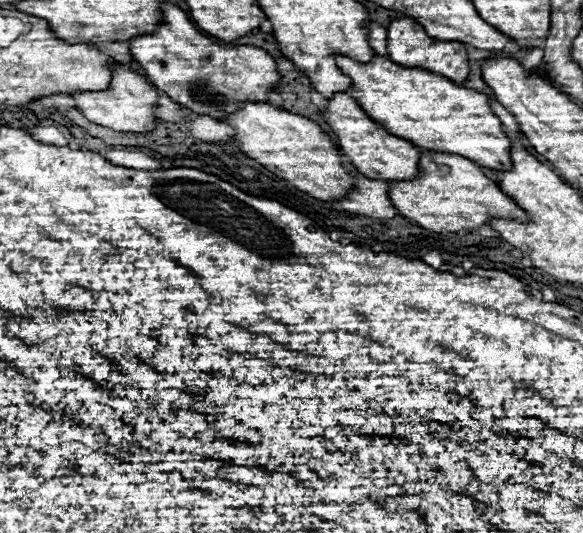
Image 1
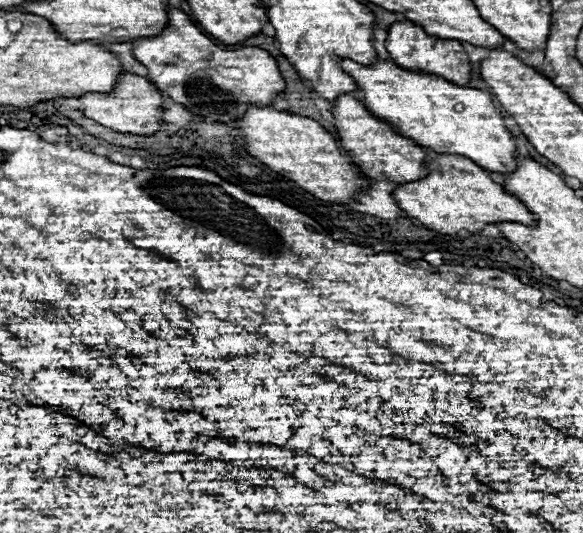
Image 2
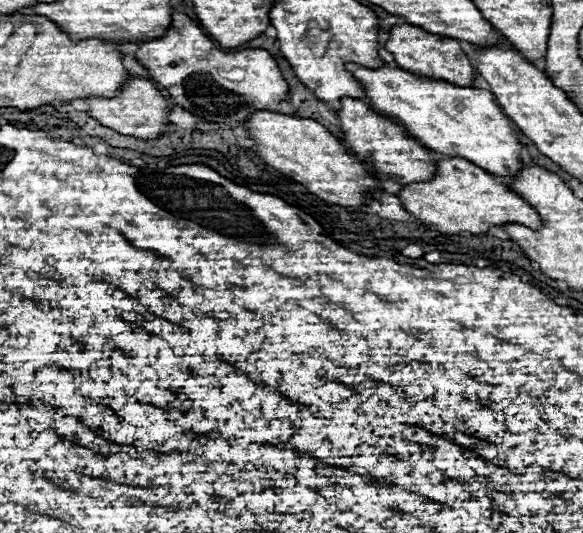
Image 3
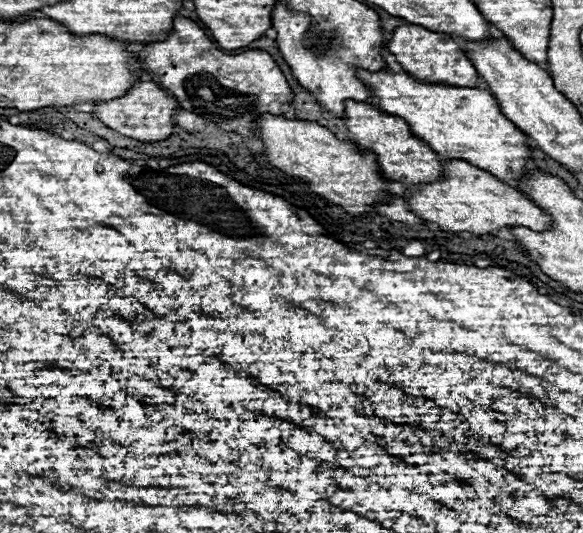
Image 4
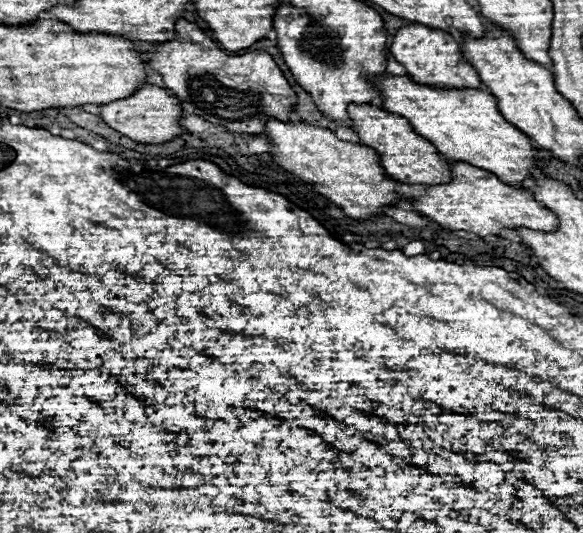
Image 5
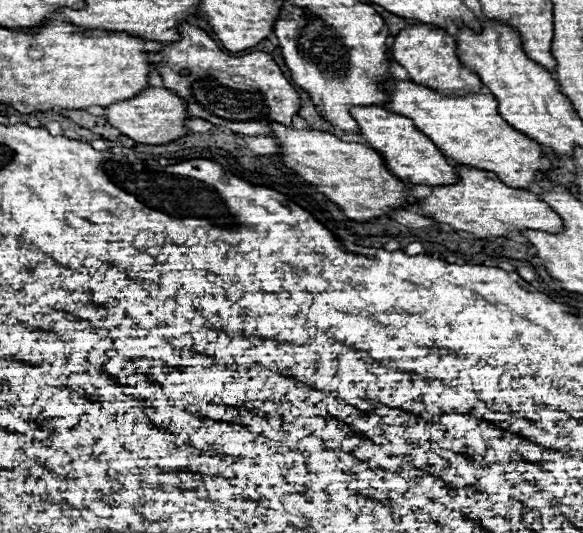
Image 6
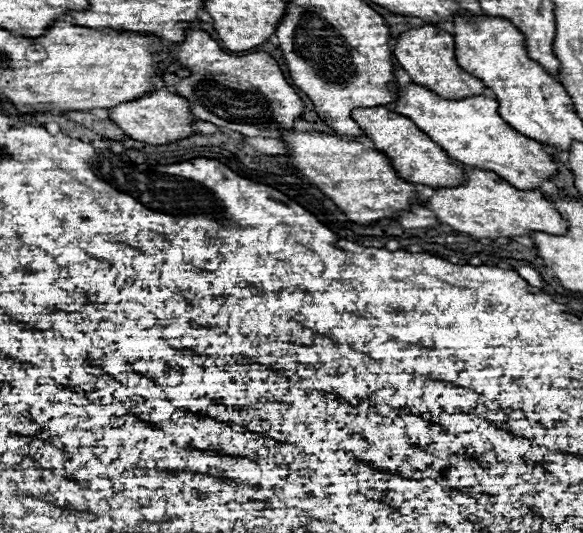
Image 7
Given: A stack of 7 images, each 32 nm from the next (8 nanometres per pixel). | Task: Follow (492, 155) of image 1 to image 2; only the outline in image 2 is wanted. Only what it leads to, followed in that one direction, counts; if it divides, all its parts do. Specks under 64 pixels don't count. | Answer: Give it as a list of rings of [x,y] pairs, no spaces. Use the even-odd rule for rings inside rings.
[[[344,58],[340,60],[340,66],[354,78],[358,88],[356,98],[366,110],[390,124],[404,138],[438,154],[470,158],[474,164],[492,172],[514,172],[516,142],[506,130],[498,110],[492,106],[492,94],[486,90],[456,86],[440,76],[426,76],[424,72],[410,72],[382,58],[372,66],[362,66]]]

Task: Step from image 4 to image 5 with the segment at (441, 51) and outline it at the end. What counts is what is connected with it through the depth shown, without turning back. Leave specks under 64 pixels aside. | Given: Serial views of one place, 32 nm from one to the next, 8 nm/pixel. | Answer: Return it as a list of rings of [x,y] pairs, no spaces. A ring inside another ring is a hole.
[[[410,24],[396,32],[388,50],[406,68],[408,76],[418,84],[440,86],[440,88],[478,88],[480,86],[480,78],[476,70],[464,60],[464,56],[460,54],[458,42],[448,32],[430,30],[420,24]]]

